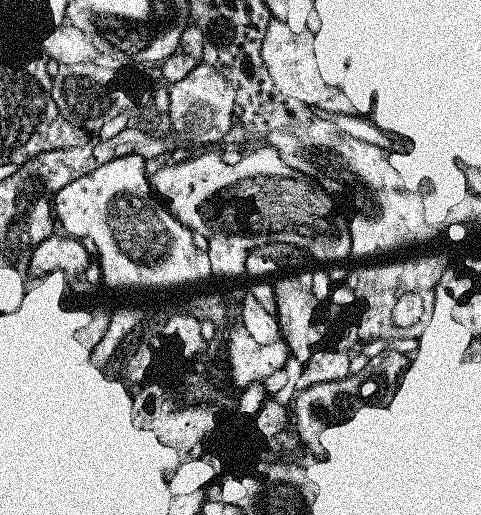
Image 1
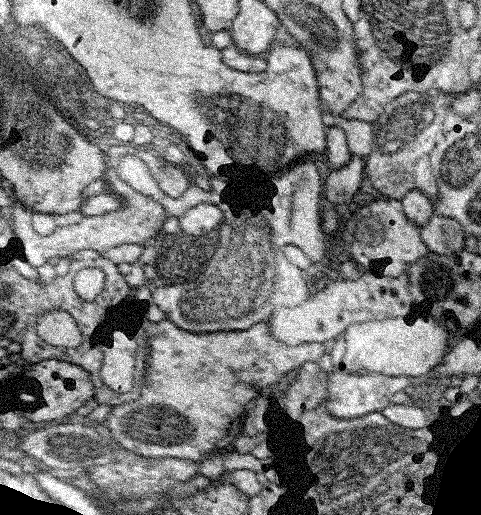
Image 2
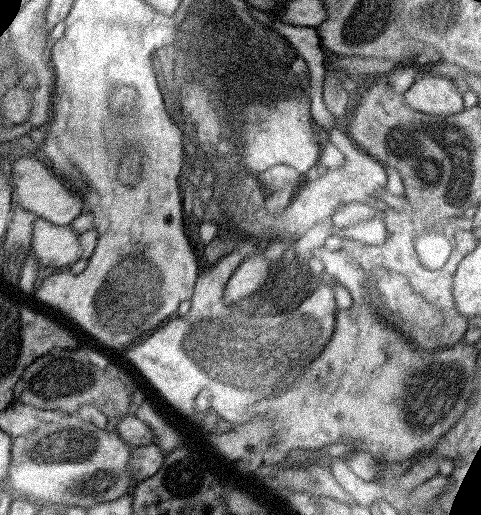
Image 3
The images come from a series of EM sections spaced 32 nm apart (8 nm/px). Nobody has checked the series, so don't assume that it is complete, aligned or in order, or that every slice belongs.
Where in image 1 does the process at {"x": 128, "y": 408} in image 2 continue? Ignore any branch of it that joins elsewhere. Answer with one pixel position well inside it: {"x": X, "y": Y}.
{"x": 411, "y": 227}

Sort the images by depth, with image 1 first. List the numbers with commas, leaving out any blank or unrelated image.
1, 3, 2

